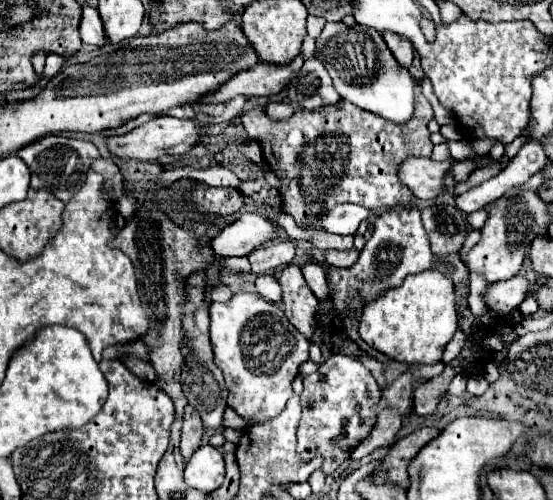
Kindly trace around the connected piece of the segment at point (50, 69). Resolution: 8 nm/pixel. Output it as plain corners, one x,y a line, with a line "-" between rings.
48,53
48,57
46,57
46,69
44,69
44,77
54,77
58,71
60,71
60,67
64,65
64,57
60,57
60,55
56,55
56,53

